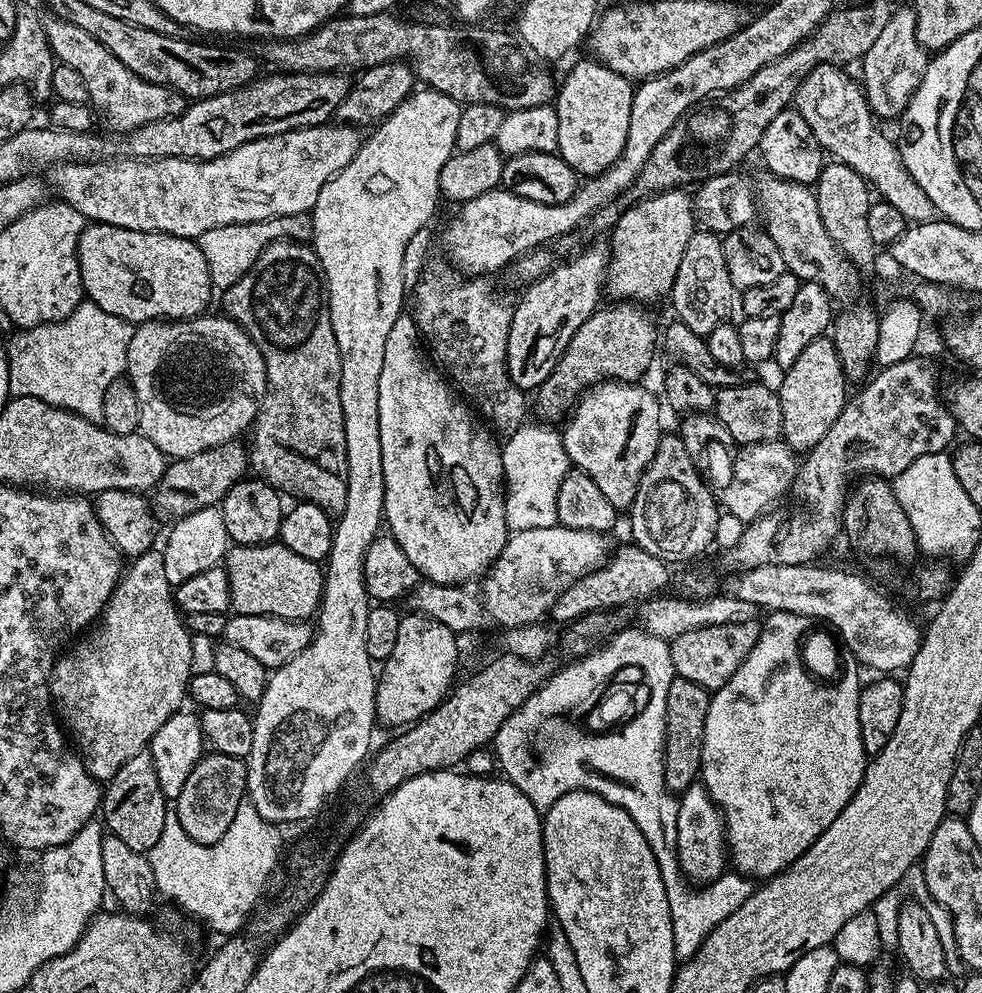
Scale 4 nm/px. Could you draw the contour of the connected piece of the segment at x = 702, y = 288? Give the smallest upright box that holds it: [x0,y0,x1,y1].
[670,230,738,337]

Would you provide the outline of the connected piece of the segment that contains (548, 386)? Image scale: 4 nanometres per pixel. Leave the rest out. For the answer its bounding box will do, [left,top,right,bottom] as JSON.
[534,302,658,422]

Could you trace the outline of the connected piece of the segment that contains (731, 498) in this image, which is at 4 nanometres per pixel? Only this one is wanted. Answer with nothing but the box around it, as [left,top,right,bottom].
[702,439,798,522]

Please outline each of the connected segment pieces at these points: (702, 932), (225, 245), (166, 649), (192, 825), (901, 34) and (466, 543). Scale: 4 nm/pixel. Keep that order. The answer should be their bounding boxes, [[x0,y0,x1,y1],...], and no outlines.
[[494,626,754,961],[198,215,312,290],[48,546,193,782],[174,753,247,845],[862,6,929,121],[378,314,510,585]]

